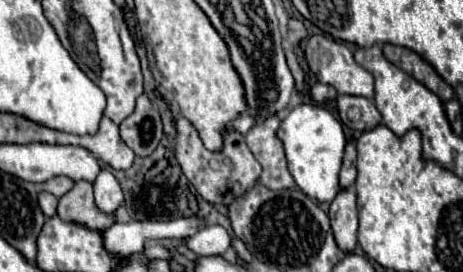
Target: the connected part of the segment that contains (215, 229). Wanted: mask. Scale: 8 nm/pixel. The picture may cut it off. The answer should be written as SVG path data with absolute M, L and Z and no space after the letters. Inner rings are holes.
M205 226L195 236L187 238L187 246L199 256L223 254L231 244L231 236L223 226Z

